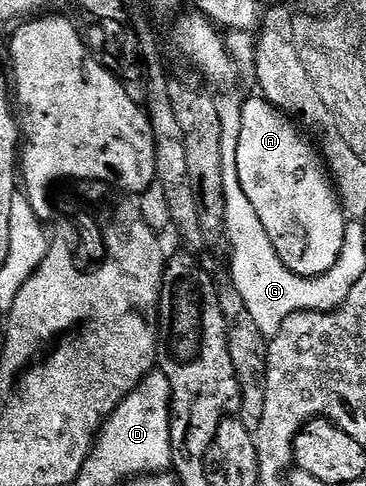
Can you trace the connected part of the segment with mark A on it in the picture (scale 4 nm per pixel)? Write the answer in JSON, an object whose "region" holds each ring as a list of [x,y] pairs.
{"region":[[[249,96],[242,107],[238,179],[257,209],[273,247],[297,276],[323,278],[335,270],[345,238],[346,214],[316,149],[267,97]]]}

